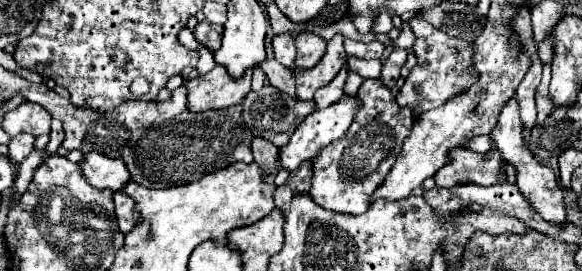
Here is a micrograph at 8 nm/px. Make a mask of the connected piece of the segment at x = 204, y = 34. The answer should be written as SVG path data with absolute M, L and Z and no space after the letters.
M201 21L195 27L195 37L199 43L203 43L205 47L211 49L219 49L221 47L221 39L223 39L223 27L213 25L209 21Z

